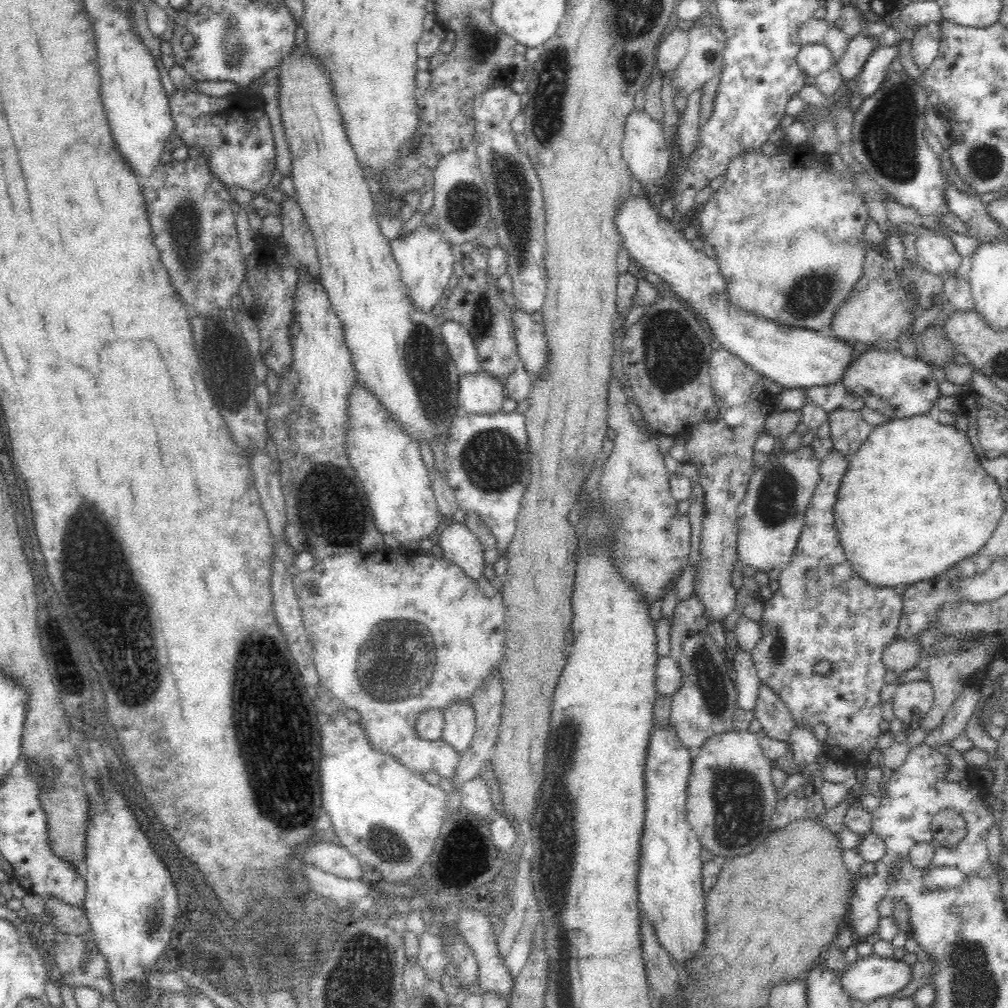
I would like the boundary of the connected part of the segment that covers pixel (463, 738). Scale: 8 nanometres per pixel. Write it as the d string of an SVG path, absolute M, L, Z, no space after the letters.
M471 699L452 701L443 708L443 729L440 741L450 744L460 754L470 744L476 728Z

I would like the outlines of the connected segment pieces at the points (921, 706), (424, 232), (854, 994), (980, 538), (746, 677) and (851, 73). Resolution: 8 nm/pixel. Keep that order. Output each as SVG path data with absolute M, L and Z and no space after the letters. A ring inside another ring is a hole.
M928 679L900 682L890 702L896 718L906 724L915 724L932 708L934 702L932 683Z
M422 224L408 236L392 240L393 253L400 267L402 284L405 293L410 297L414 308L420 312L430 313L436 304L441 304L447 294L448 280L453 276L452 245L446 242L437 227L426 227Z
M874 955L858 958L841 974L845 991L851 999L868 1003L880 996L891 996L902 992L910 980L914 980L914 966L894 956Z
M926 414L926 416L912 416L909 419L894 419L884 421L880 425L873 427L870 436L864 440L857 454L854 454L850 462L848 462L848 470L844 474L834 506L835 526L846 558L854 572L857 572L866 582L873 586L902 590L908 585L915 584L915 582L944 574L958 562L968 558L968 556L972 556L972 554L984 547L997 528L998 520L1001 520L1002 497L1000 497L1000 494L1002 488L994 478L984 471L980 461L974 453L972 443L970 443L966 432L959 431L954 425L940 423L934 415Z
M734 646L734 670L736 672L735 687L738 691L738 707L752 711L756 704L759 678L757 668L752 659L751 650Z
M859 34L854 39L850 39L846 55L841 59L838 67L841 68L842 75L850 83L858 80L858 74L864 70L867 59L874 53L874 41L868 34Z

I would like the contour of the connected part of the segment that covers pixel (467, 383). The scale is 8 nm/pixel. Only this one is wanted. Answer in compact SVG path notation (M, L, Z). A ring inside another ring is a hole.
M478 370L459 375L457 408L464 413L491 413L502 408L503 383L487 372Z

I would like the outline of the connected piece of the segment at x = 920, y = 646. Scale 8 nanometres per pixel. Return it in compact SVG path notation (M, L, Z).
M896 635L885 648L882 661L886 665L886 670L895 673L910 670L922 656L922 650L924 650L924 643L920 640Z

